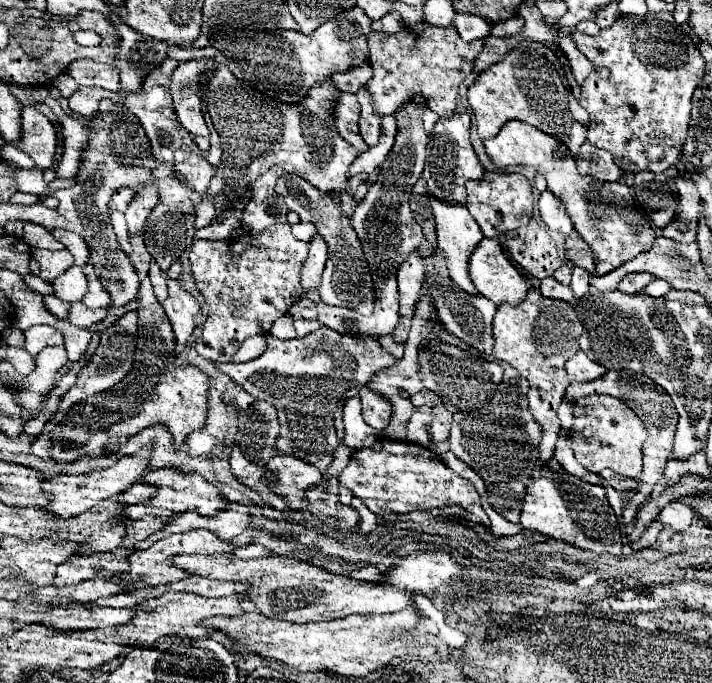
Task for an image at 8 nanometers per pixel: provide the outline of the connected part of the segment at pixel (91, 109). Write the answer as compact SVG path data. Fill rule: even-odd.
M80 88L68 98L72 112L80 112L82 116L92 116L98 110L98 104L102 98L110 98L114 102L120 100L118 94L112 94L102 88Z

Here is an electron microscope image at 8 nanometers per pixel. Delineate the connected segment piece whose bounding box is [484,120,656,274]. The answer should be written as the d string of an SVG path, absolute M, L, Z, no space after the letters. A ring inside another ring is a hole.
M512 120L506 122L494 138L484 140L484 148L496 168L532 166L546 178L548 190L554 192L554 196L564 202L566 214L570 216L574 228L582 236L582 238L566 238L566 258L574 266L580 266L586 272L594 274L594 260L596 260L596 274L608 274L620 264L636 258L640 252L646 252L652 246L656 234L650 228L644 214L634 206L630 188L624 182L600 182L592 180L592 176L582 176L576 170L574 158L570 156L568 148L560 144L556 138L528 124Z

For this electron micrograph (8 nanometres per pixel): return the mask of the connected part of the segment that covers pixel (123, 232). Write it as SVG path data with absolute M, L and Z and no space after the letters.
M112 210L110 212L110 220L112 222L113 230L117 236L117 242L126 255L130 255L132 251L131 244L129 243L129 235L127 230L127 223L124 214L118 212L118 210Z

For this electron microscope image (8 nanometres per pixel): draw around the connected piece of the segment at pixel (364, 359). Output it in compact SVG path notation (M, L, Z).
M326 326L296 340L278 340L272 336L266 336L266 340L268 348L260 358L246 364L218 364L218 368L250 396L268 400L278 410L280 436L276 438L276 450L312 462L318 466L322 478L328 480L328 468L338 446L334 430L334 410L338 402L348 388L368 384L372 372L394 366L396 358L388 354L376 338L354 338Z

